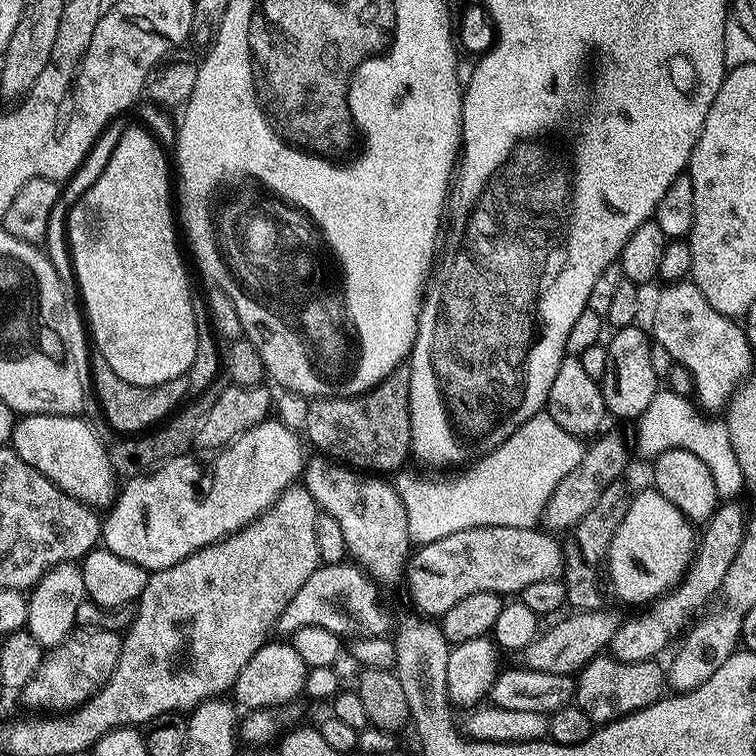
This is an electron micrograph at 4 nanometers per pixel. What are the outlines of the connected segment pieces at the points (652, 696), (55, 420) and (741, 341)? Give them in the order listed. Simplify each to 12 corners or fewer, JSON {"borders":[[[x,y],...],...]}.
{"borders":[[[599,654],[574,676],[593,725],[634,714],[666,692],[656,660]],[[25,416],[10,447],[97,510],[118,480],[108,449],[75,416]],[[691,282],[656,300],[651,335],[708,414],[753,375],[741,325]]]}

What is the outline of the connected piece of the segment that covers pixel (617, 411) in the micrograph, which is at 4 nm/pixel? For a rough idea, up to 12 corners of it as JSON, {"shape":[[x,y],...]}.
{"shape":[[640,326],[617,328],[606,344],[604,407],[635,421],[658,378],[653,341]]}

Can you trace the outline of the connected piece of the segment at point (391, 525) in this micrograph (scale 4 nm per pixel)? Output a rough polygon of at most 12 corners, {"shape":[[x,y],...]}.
{"shape":[[319,454],[303,487],[379,581],[405,571],[406,506],[376,474]]}

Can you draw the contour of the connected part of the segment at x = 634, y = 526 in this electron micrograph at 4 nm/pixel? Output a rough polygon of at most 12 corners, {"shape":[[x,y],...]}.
{"shape":[[655,488],[633,495],[608,551],[615,599],[680,583],[698,543]]}

